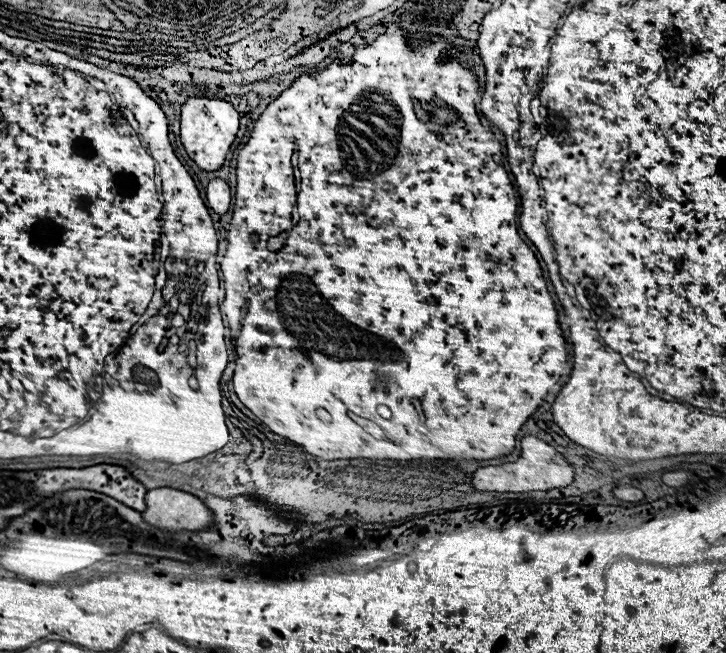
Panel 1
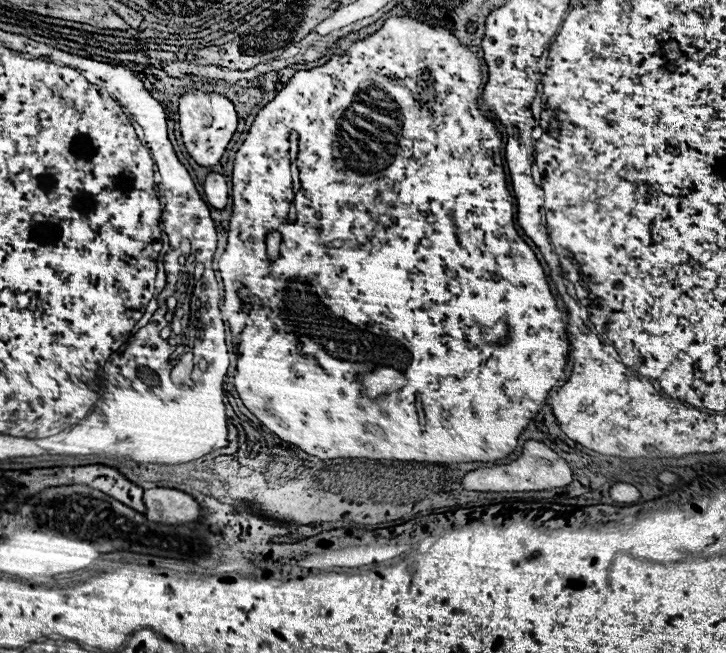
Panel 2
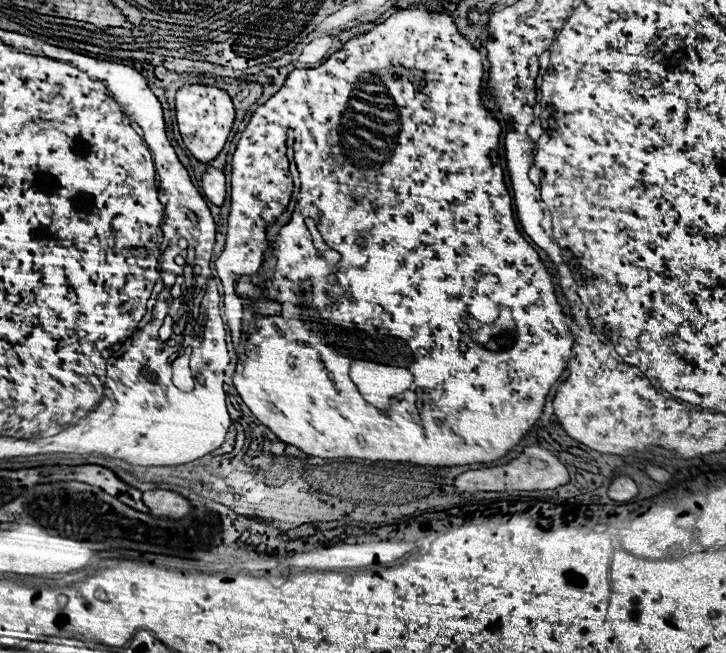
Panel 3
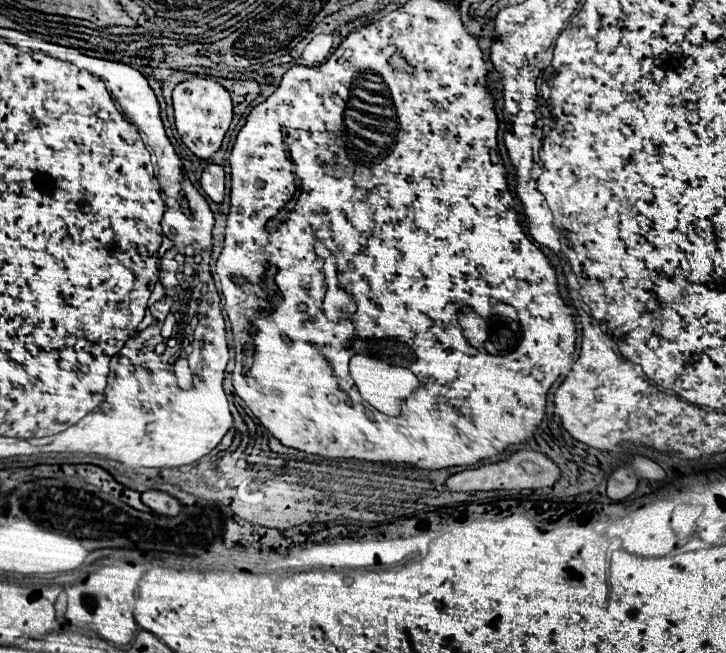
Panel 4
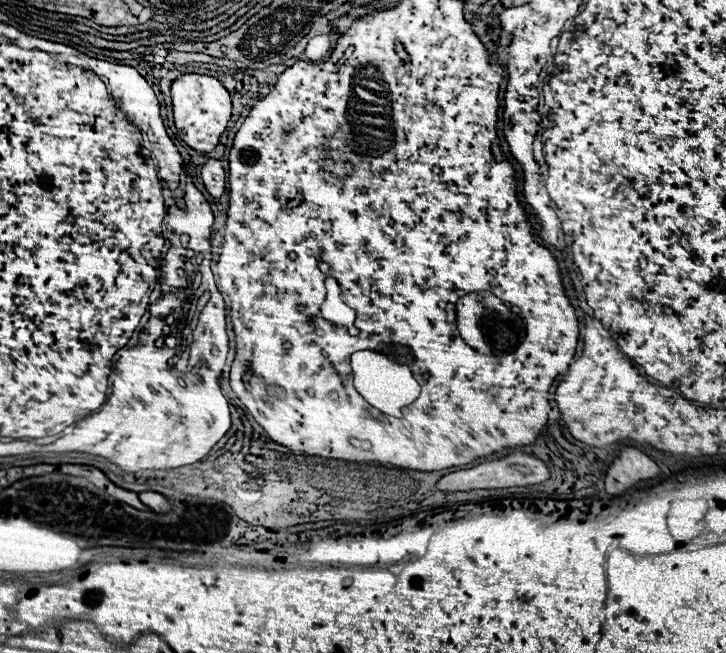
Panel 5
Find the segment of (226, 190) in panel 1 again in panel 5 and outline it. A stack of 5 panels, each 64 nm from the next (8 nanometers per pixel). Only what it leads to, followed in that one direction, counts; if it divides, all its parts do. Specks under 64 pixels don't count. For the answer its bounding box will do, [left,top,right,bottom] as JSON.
[202,158,226,198]

